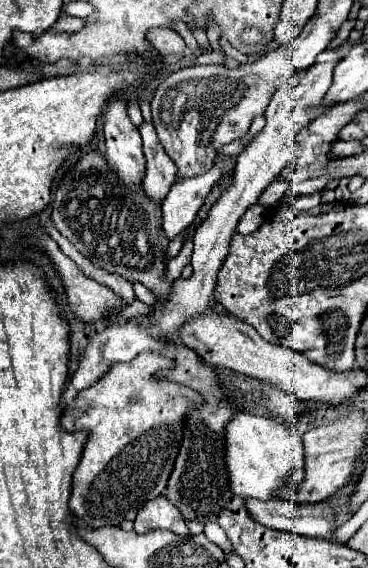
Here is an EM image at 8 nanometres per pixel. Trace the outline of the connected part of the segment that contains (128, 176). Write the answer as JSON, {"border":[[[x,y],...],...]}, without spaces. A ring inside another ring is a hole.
{"border":[[[110,100],[104,114],[106,162],[116,172],[122,184],[140,186],[146,172],[146,158],[142,152],[142,138],[138,128],[130,122],[126,102]]]}

